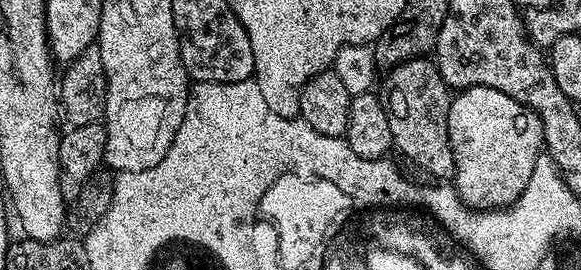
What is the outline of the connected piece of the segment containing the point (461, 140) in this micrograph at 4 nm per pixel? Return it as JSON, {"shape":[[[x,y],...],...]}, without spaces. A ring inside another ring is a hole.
{"shape":[[[470,87],[466,91],[457,92],[451,98],[448,109],[448,137],[454,158],[453,186],[460,198],[475,209],[513,205],[520,193],[524,193],[536,169],[536,161],[544,151],[542,118],[532,108],[491,87]]]}

